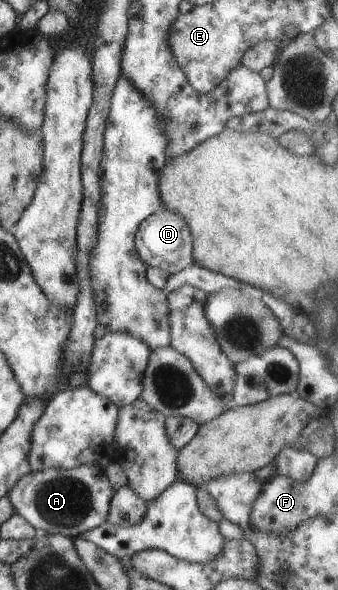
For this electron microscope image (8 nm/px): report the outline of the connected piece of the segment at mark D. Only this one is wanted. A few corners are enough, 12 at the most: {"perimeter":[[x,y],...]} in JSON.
{"perimeter":[[160,208],[138,225],[136,252],[173,275],[194,262],[189,224]]}

